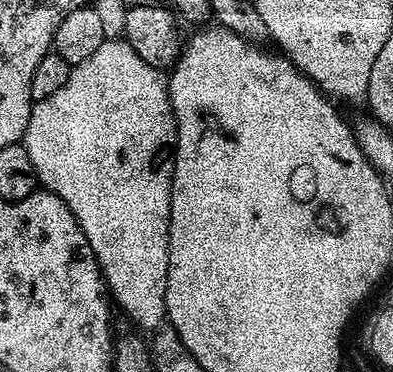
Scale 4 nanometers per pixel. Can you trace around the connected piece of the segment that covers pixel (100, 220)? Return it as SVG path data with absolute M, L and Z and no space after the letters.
M104 40L101 48L89 56L89 60L81 60L81 64L71 67L69 80L53 92L53 96L45 96L45 100L34 103L29 116L27 131L23 134L21 143L29 152L29 160L33 160L37 182L40 187L65 200L69 212L77 220L79 227L85 232L89 244L93 248L95 258L99 261L99 273L113 299L114 305L119 306L140 326L138 329L155 332L164 325L167 316L165 292L167 291L167 273L169 272L169 216L171 215L171 177L175 167L175 113L171 107L171 92L169 78L166 73L153 64L145 64L137 52L126 40Z

